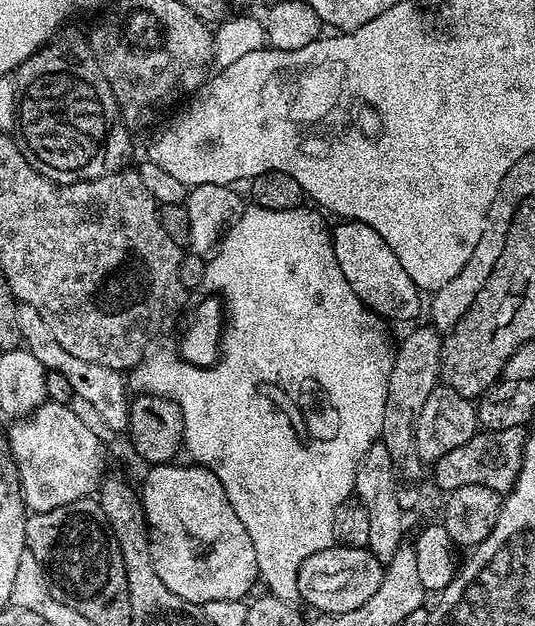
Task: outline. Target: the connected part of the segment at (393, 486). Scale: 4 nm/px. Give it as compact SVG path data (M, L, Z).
M380 442L372 444L359 462L353 491L356 499L367 510L367 518L371 522L368 550L382 566L389 564L391 558L395 558L395 550L399 550L407 540L405 536L407 512L399 506L398 483L397 471L391 462L387 446Z

